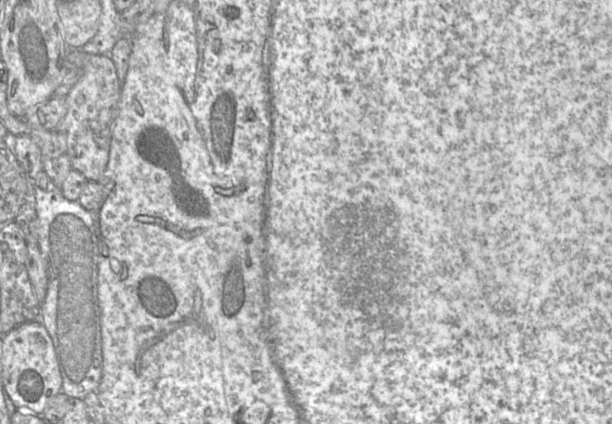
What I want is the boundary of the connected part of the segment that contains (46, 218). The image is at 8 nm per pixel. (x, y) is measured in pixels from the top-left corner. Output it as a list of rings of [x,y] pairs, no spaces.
[[[34,184],[38,221],[38,246],[46,267],[48,289],[40,306],[39,321],[48,330],[62,376],[62,393],[77,399],[96,393],[103,376],[101,311],[97,300],[97,237],[92,212],[76,200],[66,199],[57,188],[43,190]]]

